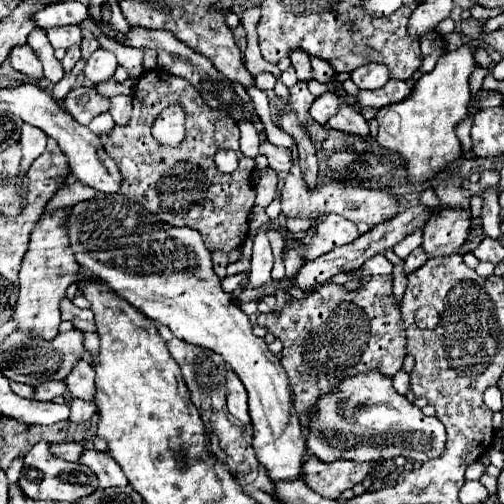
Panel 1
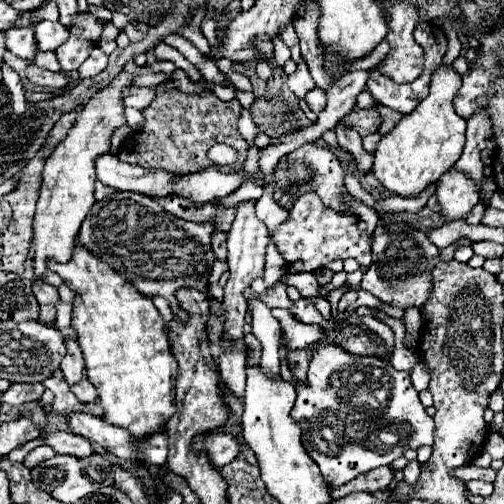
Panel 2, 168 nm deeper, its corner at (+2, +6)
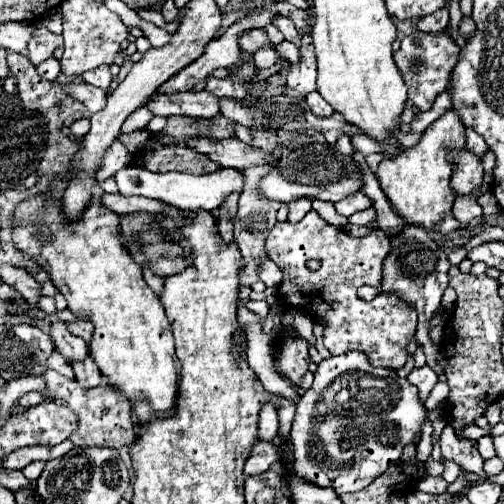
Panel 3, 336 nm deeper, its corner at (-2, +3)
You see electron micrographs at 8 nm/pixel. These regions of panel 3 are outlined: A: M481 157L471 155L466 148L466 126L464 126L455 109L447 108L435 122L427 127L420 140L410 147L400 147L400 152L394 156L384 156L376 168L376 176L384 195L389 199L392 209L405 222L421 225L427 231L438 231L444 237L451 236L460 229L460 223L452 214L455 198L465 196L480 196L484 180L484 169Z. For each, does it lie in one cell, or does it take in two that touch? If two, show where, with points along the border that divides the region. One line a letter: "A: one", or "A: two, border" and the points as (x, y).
A: two, border (465, 148), (455, 152), (449, 158), (456, 166), (449, 180), (450, 189), (455, 197)

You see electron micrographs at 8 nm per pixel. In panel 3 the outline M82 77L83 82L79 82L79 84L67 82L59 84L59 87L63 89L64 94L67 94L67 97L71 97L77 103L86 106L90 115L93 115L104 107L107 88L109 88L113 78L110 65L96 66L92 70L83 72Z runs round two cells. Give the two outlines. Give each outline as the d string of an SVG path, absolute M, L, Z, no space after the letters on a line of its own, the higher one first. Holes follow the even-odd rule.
M100 65L96 66L92 70L87 70L87 72L83 72L83 81L87 84L91 84L91 86L95 86L97 88L102 88L102 90L106 90L109 88L109 84L112 82L112 74L110 71L110 65Z
M84 81L79 82L79 84L67 82L59 84L59 87L63 89L64 94L67 94L67 97L71 97L77 103L86 106L90 115L100 112L100 109L104 107L107 92L102 88L91 86Z

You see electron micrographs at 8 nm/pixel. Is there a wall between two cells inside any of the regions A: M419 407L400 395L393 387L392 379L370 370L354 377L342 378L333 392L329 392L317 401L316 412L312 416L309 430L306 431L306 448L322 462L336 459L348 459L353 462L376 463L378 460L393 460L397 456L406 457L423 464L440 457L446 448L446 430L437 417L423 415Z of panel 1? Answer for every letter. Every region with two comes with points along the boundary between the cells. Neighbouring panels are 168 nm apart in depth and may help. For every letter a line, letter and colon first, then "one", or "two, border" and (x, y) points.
A: one

